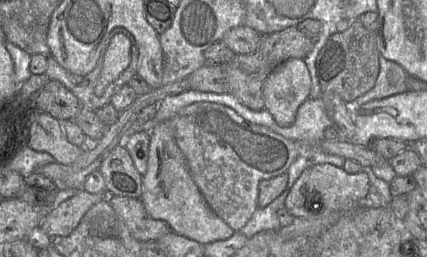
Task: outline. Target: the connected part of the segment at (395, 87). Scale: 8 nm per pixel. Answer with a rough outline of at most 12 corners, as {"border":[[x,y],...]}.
{"border":[[379,56],[374,87],[348,103],[352,112],[372,100],[407,91],[409,77],[396,62]]}

